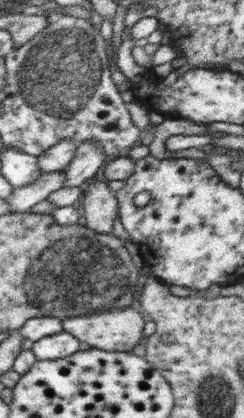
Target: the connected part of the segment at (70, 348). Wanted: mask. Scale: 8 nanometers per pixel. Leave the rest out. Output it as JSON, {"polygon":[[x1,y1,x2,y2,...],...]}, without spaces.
{"polygon":[[62,331,52,336,36,341,32,346,32,351,37,360,58,360,80,351,81,340,73,333]]}

